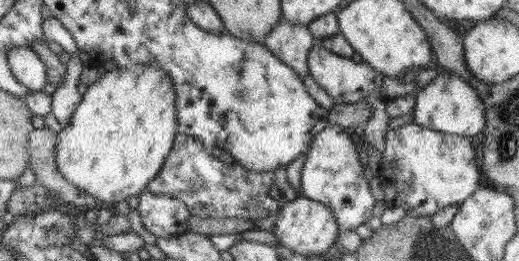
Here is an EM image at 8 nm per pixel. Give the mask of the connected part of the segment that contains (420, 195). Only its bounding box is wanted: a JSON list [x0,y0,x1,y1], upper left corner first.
[381,122,480,216]

